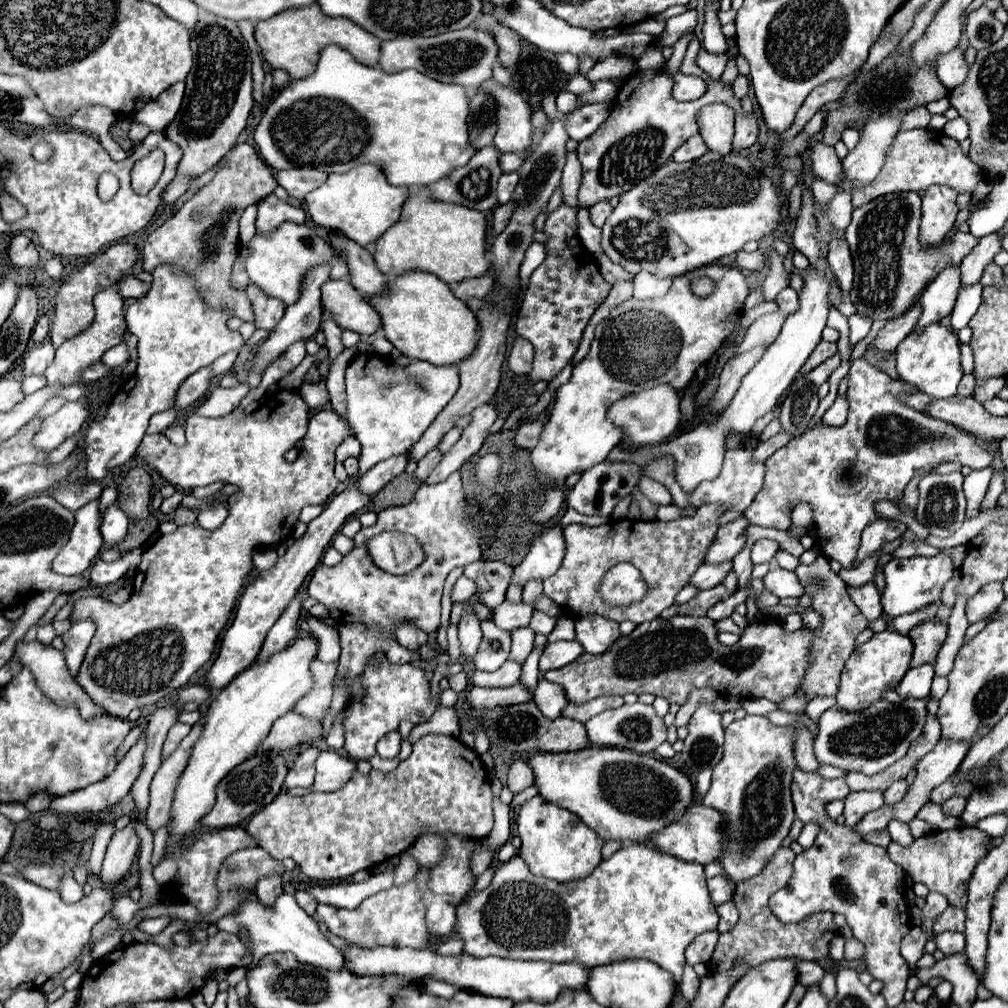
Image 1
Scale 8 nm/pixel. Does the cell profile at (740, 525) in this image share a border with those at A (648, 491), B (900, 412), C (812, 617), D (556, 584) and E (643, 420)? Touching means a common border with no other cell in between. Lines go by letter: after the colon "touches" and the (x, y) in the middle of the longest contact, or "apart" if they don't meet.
A: apart
B: touches (747, 518)
C: apart
D: touches (710, 544)
E: apart

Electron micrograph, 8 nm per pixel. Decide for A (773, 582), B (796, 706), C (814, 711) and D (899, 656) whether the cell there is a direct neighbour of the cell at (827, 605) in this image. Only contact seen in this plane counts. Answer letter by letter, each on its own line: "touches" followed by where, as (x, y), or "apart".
A: touches (799, 582)
B: touches (802, 695)
C: touches (821, 695)
D: touches (842, 672)

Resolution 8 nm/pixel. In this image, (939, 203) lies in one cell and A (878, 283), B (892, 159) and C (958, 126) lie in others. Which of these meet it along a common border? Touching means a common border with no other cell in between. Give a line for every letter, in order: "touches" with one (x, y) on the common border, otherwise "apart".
A: touches (919, 227)
B: touches (944, 185)
C: apart

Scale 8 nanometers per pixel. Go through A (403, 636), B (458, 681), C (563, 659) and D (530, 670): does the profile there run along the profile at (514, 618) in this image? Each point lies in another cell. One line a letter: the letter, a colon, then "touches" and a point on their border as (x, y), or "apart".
A: apart
B: apart
C: apart
D: apart

